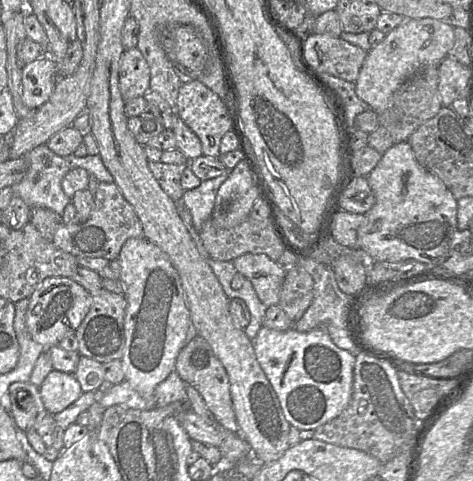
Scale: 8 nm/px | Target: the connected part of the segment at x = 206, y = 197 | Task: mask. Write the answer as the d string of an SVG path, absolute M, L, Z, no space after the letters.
M228 174L201 181L194 189L186 190L176 202L177 211L188 209L195 230L200 233L204 222L211 218L218 189L228 178Z

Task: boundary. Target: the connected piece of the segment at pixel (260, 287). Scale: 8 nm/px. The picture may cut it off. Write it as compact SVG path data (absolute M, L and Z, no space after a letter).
M243 254L233 260L238 273L248 279L259 300L266 306L279 302L286 272L265 254Z

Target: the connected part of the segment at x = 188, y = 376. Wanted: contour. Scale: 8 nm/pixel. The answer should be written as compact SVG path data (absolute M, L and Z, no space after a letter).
M196 335L180 350L175 361L175 371L182 381L193 386L202 397L205 406L213 418L226 430L239 434L236 421L227 373L214 355L209 344L200 336Z

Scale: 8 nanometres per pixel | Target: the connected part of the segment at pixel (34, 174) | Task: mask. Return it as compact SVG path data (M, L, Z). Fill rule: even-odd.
M42 144L30 151L24 158L29 160L29 169L21 182L11 187L15 196L21 198L29 208L45 207L54 211L60 217L67 205L71 203L71 198L62 189L62 180L69 171L75 168L83 168L89 174L93 174L99 182L114 183L113 176L105 167L100 155L77 157L71 154L59 156L51 151L46 144ZM44 159L49 161L49 165L45 164Z

